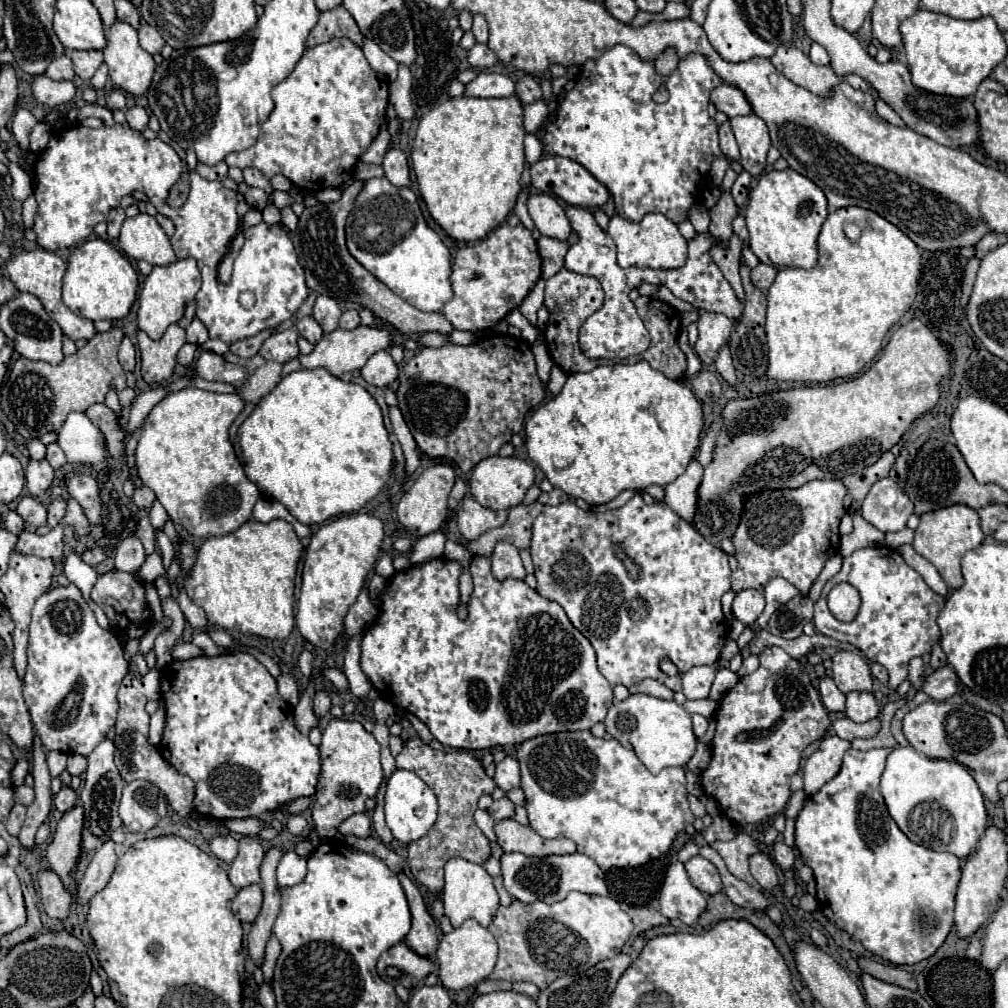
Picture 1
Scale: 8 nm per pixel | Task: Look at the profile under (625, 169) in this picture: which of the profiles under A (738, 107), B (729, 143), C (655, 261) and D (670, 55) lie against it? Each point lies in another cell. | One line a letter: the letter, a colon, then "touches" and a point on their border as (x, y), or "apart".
A: touches (713, 89)
B: touches (719, 144)
C: touches (645, 215)
D: touches (665, 74)

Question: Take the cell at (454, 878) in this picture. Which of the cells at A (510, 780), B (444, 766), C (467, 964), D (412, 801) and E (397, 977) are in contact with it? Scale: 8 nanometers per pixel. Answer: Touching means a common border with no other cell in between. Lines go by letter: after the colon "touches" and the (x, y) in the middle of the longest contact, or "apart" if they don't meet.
A: apart
B: touches (447, 862)
C: touches (475, 919)
D: apart
E: apart

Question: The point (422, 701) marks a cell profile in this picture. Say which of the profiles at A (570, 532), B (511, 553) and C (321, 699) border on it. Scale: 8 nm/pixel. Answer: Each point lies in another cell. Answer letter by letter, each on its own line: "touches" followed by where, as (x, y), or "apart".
A: touches (579, 631)
B: touches (508, 579)
C: apart

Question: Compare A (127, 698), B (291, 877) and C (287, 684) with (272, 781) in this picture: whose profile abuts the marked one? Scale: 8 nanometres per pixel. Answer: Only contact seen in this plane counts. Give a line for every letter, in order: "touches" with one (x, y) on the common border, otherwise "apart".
A: touches (181, 773)
B: apart
C: touches (280, 695)

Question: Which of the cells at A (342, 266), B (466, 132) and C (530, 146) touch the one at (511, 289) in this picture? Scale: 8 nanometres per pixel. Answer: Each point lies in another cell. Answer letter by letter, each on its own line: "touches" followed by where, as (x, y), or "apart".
A: touches (447, 320)
B: touches (485, 236)
C: apart

